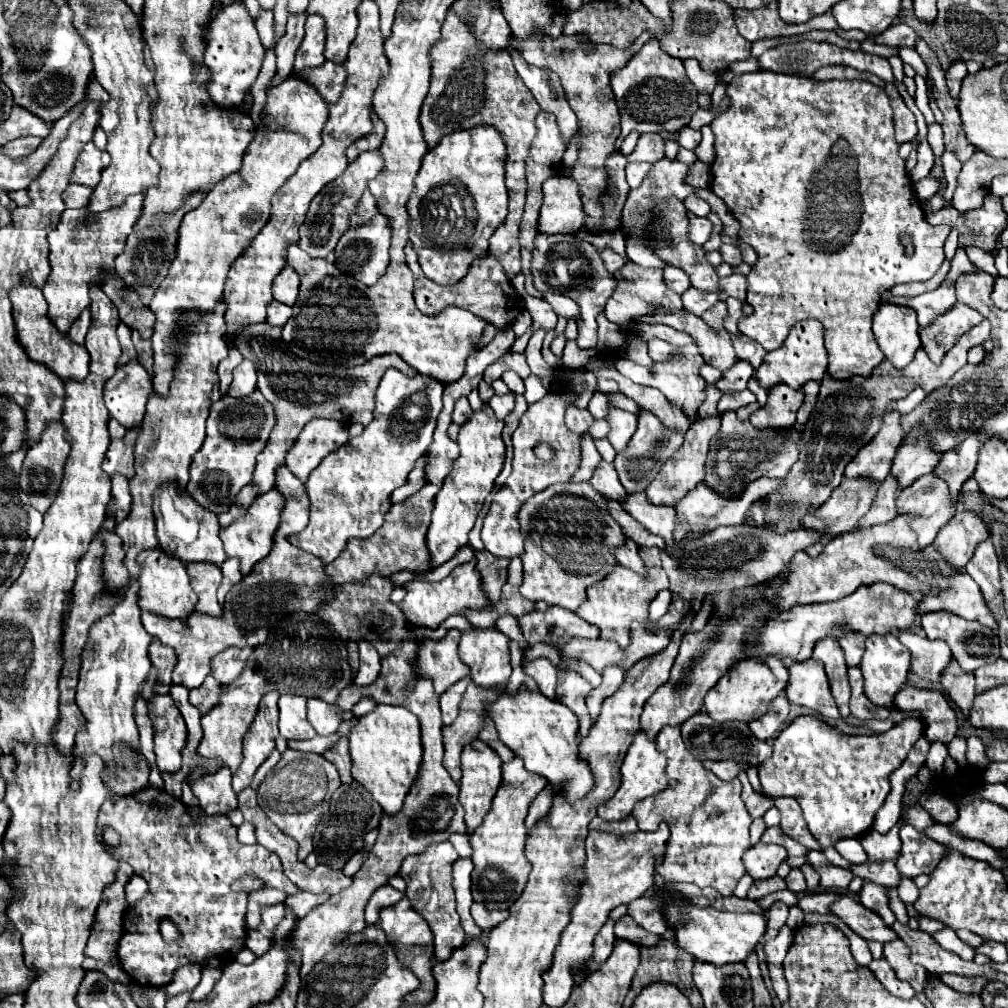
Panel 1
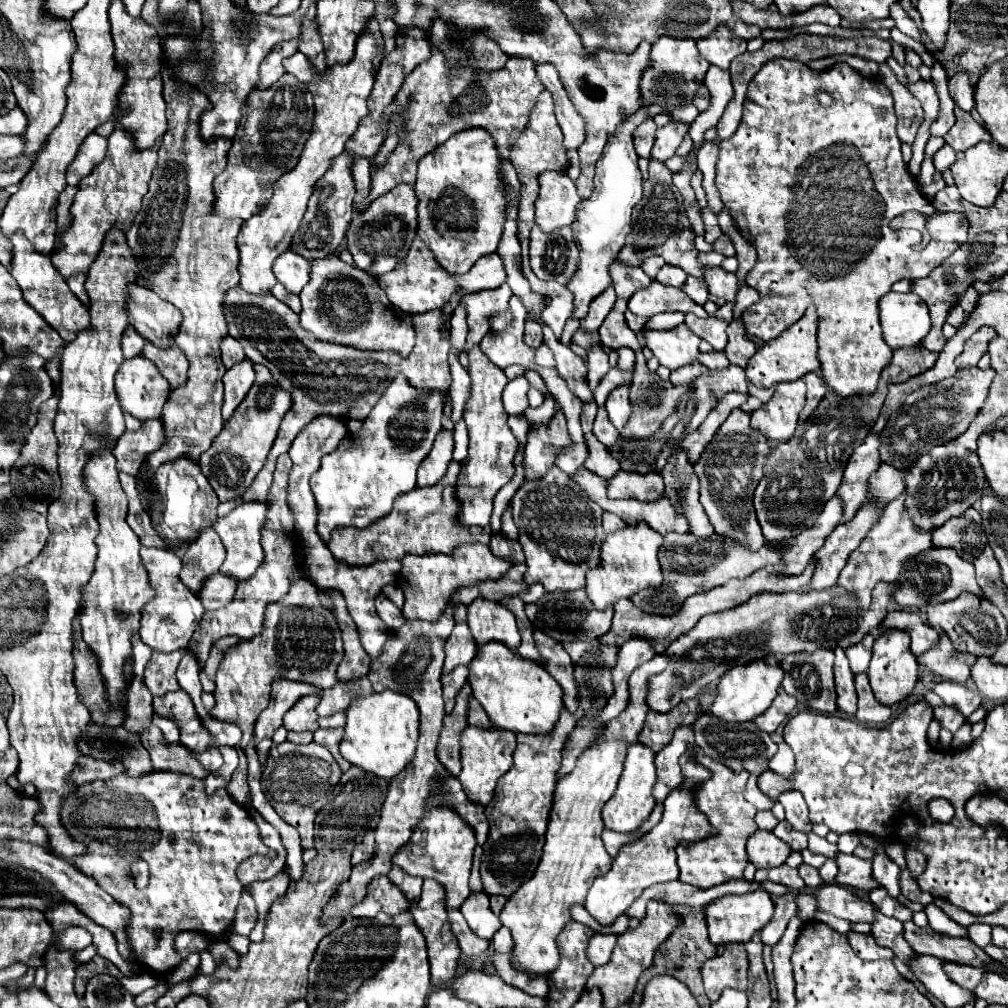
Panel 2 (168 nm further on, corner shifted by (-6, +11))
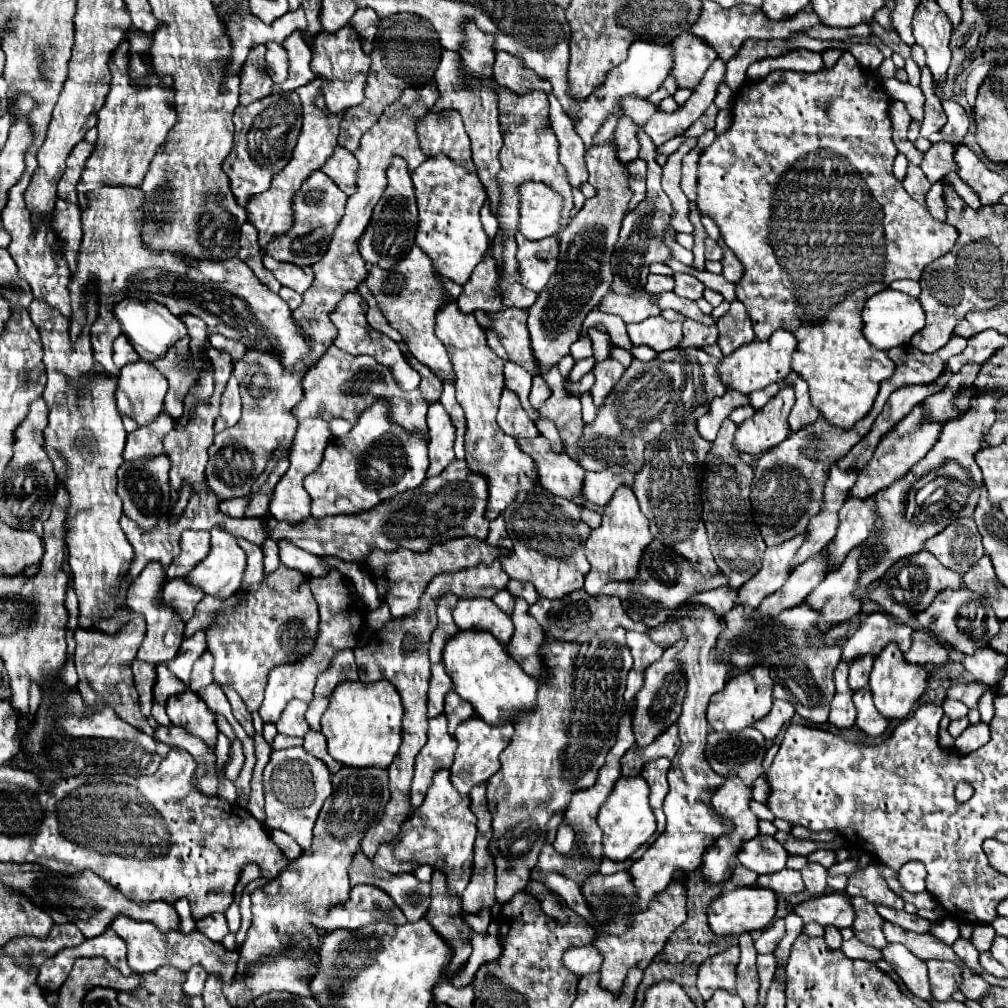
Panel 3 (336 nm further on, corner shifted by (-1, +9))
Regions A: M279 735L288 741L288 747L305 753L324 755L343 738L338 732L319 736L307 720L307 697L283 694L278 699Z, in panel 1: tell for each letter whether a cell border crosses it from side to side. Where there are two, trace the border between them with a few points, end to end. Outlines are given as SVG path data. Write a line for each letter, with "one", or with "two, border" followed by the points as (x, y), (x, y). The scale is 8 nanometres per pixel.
A: two, border (316, 735), (307, 739), (290, 739), (288, 741)

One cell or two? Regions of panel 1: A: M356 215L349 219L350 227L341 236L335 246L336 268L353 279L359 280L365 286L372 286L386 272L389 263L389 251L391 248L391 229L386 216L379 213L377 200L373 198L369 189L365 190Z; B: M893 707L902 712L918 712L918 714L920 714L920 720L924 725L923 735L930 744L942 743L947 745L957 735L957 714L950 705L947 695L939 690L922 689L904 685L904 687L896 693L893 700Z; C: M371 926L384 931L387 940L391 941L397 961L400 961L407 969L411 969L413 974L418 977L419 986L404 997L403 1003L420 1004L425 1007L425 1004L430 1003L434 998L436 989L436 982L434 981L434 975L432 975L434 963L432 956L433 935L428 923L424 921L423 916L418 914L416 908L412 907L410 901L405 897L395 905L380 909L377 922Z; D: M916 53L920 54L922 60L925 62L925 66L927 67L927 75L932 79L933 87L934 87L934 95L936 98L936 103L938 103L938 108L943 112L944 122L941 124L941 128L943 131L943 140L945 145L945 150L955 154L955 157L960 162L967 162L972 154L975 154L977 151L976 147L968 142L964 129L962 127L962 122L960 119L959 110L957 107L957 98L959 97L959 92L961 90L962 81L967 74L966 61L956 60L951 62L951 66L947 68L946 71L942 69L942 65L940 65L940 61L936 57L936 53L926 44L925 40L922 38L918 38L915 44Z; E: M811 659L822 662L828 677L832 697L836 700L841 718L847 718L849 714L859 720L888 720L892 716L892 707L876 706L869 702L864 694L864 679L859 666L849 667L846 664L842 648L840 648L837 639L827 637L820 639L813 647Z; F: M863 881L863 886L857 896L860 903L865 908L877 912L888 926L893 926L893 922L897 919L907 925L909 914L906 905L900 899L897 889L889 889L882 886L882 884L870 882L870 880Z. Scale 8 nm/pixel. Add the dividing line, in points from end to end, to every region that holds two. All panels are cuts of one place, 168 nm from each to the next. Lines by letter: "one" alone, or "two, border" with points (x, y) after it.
A: two, border (379, 213), (366, 223), (350, 226)
B: one
C: one
D: two, border (945, 71), (944, 77), (949, 94), (956, 100)
E: two, border (848, 666), (846, 668), (850, 686), (848, 708), (851, 713)
F: two, border (889, 889), (888, 905), (897, 918)

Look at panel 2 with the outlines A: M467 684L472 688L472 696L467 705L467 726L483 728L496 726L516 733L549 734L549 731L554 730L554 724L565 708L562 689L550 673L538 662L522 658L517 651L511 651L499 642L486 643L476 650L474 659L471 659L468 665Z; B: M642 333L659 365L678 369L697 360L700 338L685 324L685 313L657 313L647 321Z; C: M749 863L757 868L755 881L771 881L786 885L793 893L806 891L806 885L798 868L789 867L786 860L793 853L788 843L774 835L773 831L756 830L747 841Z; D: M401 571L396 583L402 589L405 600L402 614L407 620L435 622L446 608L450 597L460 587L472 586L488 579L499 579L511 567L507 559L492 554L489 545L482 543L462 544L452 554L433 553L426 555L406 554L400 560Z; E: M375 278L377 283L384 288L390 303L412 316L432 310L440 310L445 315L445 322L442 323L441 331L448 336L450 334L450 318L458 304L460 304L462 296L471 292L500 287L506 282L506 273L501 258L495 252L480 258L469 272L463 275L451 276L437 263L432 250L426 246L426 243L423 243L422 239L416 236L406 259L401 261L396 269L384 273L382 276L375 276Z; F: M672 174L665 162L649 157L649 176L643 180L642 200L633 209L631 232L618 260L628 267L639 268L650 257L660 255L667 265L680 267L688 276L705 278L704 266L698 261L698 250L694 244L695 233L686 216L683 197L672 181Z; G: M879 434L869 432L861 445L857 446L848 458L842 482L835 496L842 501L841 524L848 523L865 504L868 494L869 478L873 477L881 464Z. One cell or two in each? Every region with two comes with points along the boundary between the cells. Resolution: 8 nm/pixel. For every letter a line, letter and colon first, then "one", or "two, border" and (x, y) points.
A: two, border (472, 696), (481, 706), (492, 725)
B: two, border (684, 323), (681, 322), (672, 328), (645, 328)
C: two, border (785, 864), (771, 868), (757, 870)
D: one
E: two, border (453, 276), (457, 288), (439, 309)
F: one
G: one

